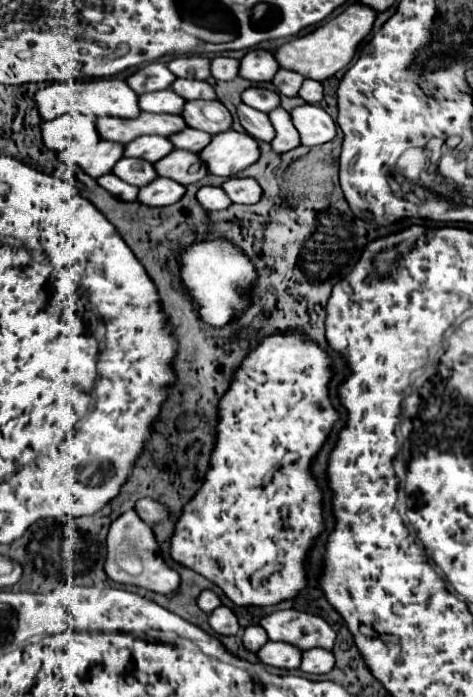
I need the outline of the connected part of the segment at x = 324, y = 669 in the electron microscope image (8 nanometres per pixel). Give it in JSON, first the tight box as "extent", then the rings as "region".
{"extent":[299,648,335,674],"region":[[[311,648],[311,650],[303,652],[299,668],[305,674],[327,674],[327,672],[331,672],[333,666],[335,666],[335,658],[333,658],[333,654],[329,650]]]}

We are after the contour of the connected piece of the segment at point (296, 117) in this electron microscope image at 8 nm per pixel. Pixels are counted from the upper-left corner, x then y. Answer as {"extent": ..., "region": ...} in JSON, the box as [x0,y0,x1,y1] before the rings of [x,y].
{"extent":[291,104,335,146],"region":[[[303,104],[299,108],[293,108],[291,120],[299,132],[303,146],[319,146],[333,140],[335,136],[335,122],[321,106]]]}

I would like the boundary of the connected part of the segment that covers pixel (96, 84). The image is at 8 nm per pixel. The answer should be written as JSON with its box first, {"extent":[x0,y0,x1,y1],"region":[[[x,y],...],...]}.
{"extent":[33,78,139,120],"region":[[[101,78],[101,80],[87,80],[87,82],[55,82],[35,92],[33,96],[37,112],[41,120],[53,120],[67,112],[81,112],[91,116],[117,116],[117,118],[133,118],[139,116],[137,100],[139,96],[127,86],[125,80],[119,78]]]}

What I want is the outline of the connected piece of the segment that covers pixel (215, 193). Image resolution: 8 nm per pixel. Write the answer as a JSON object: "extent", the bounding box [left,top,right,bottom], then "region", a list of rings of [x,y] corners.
{"extent":[197,186,231,212],"region":[[[203,186],[203,188],[199,188],[197,202],[207,212],[211,212],[211,210],[225,210],[231,204],[231,200],[227,198],[227,194],[221,188],[215,188],[215,186]]]}

